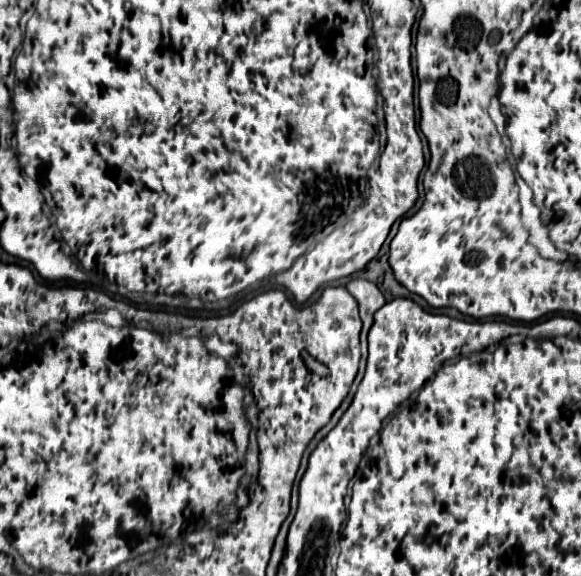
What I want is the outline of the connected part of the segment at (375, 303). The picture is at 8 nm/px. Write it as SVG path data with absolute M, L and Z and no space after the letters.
M352 279L348 281L346 289L354 295L354 299L360 305L360 317L364 323L362 335L364 335L372 325L372 315L376 313L376 309L380 309L386 303L384 295L376 285L372 285L372 281L366 281L366 279Z

